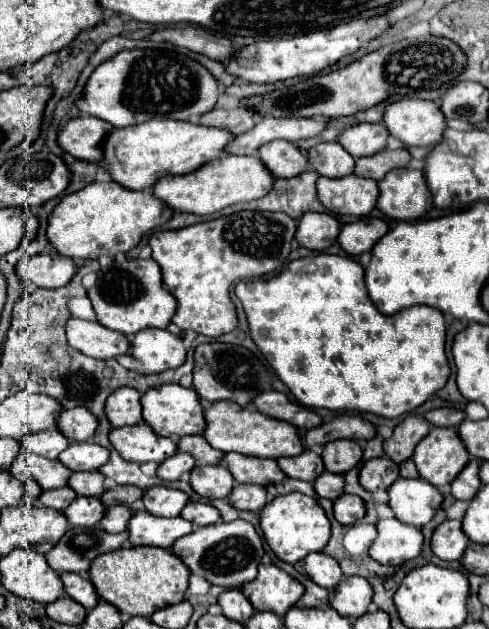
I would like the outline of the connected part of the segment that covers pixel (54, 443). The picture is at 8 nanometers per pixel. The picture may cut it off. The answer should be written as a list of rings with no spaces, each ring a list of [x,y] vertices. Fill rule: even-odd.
[[[52,428],[52,430],[34,432],[34,434],[26,436],[22,440],[22,446],[28,452],[34,452],[34,454],[40,454],[44,458],[54,460],[54,458],[60,456],[60,452],[64,452],[70,446],[70,442],[58,428]]]

